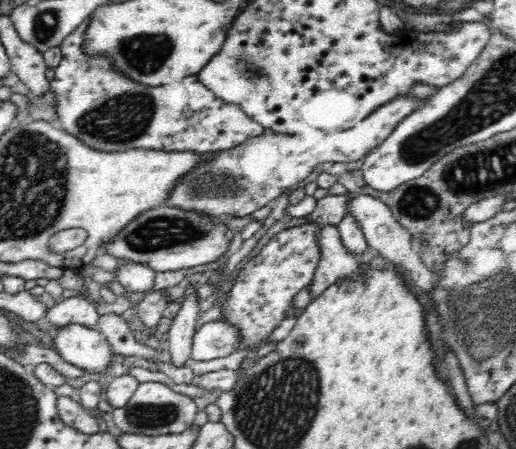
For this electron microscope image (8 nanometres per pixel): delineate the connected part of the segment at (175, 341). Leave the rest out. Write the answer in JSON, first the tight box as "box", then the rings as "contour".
{"box":[165,288,200,367],"contour":[[[189,288],[183,299],[181,309],[168,331],[165,348],[169,350],[169,362],[175,367],[183,367],[192,357],[192,339],[195,333],[195,321],[200,316],[199,303],[195,298],[195,289]]]}

